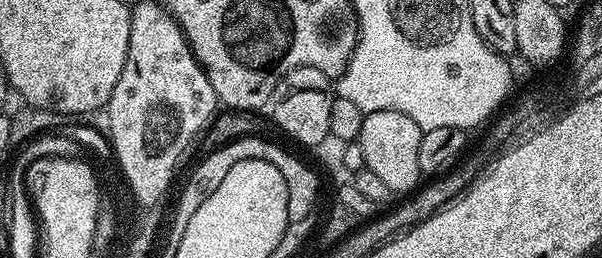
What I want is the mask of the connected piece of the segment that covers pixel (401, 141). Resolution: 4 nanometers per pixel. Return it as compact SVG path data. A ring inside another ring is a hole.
M373 111L364 116L359 142L361 155L365 155L365 167L373 171L373 175L380 177L393 195L407 195L420 188L417 151L421 151L423 135L424 130L413 123L409 115L401 115L401 111Z

